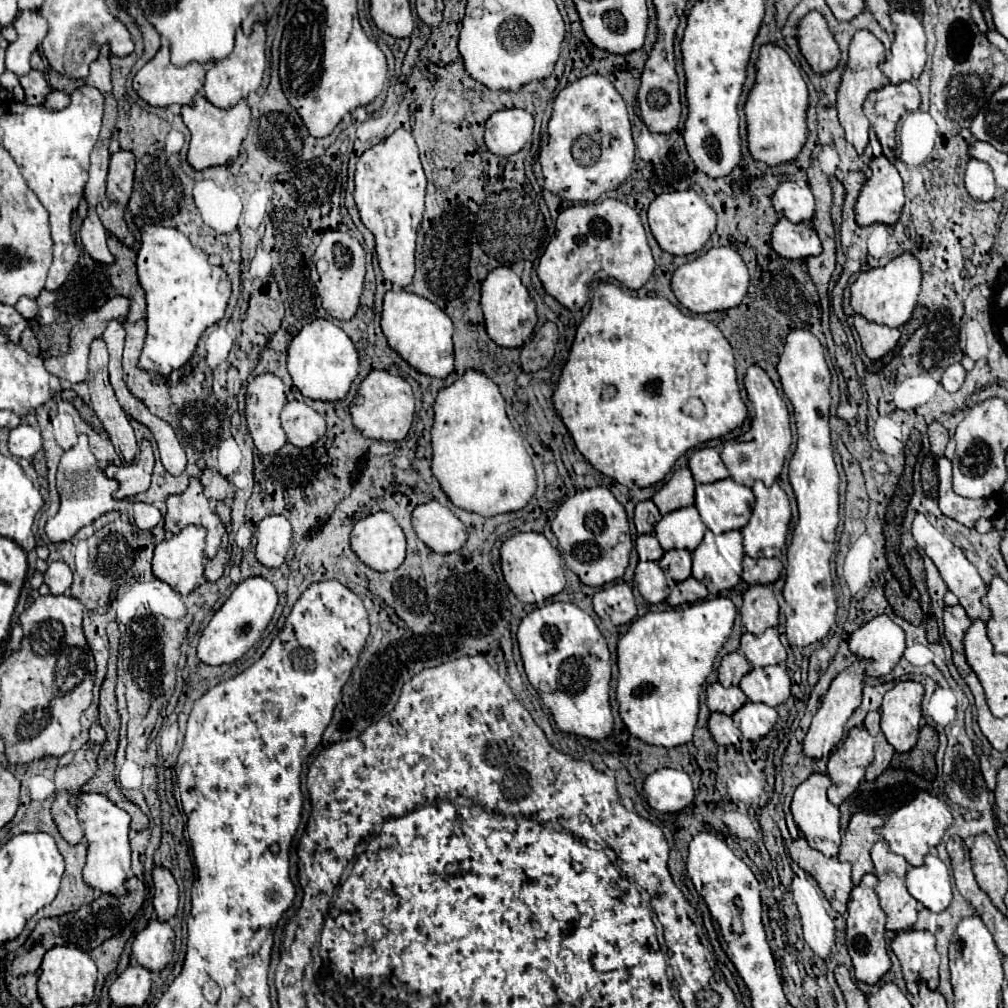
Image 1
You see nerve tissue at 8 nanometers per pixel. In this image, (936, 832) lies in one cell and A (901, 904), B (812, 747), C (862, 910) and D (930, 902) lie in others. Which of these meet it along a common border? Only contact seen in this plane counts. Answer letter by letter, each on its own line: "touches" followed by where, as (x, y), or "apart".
A: touches (896, 853)
B: apart
C: apart
D: touches (923, 860)

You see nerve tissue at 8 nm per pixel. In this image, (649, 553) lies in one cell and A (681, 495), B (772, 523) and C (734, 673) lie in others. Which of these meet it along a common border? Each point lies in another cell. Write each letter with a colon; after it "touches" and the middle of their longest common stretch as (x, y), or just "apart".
A: apart
B: apart
C: apart

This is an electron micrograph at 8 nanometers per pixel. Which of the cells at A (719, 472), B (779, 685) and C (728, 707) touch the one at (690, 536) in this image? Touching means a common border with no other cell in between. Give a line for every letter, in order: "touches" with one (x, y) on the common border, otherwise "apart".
A: apart
B: apart
C: apart

